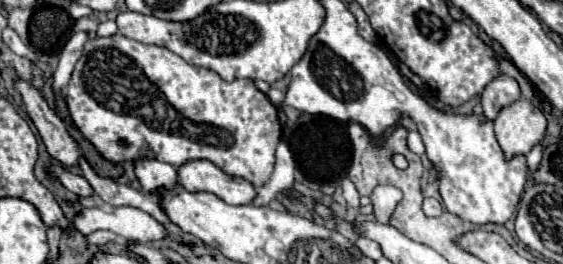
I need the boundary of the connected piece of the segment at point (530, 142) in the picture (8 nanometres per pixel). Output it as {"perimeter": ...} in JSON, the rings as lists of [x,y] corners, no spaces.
{"perimeter":[[[518,98],[510,104],[510,108],[502,108],[496,116],[494,132],[506,156],[528,154],[530,148],[542,140],[546,132],[546,118],[530,100]]]}

